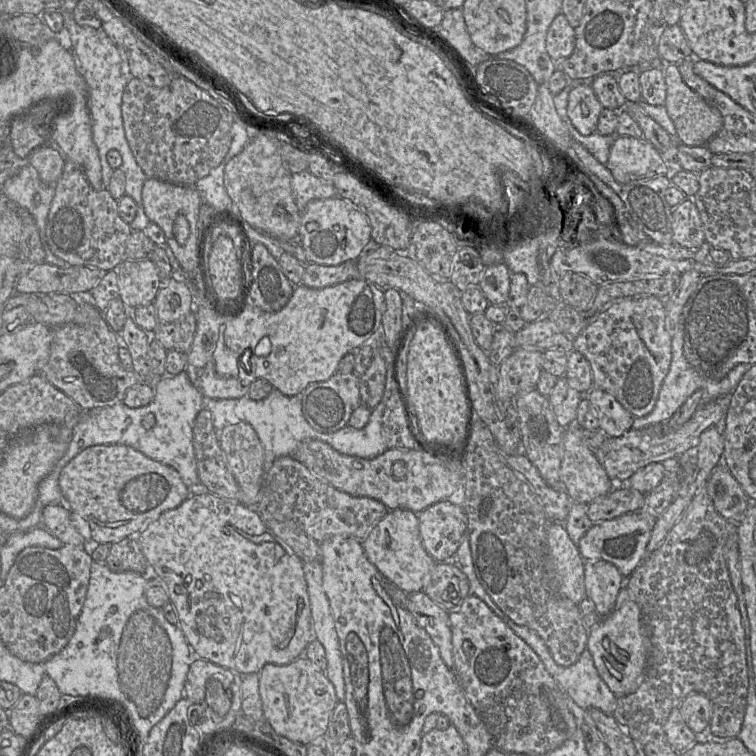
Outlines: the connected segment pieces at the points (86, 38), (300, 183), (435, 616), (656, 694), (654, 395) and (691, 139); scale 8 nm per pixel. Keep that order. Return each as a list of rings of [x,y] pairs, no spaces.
[[[62,1],[61,14],[64,26],[68,30],[72,43],[72,53],[78,63],[79,71],[88,88],[88,110],[92,119],[92,139],[98,149],[101,162],[102,184],[107,189],[113,169],[107,162],[106,155],[111,149],[119,151],[122,156],[122,165],[126,178],[125,194],[130,196],[137,204],[137,213],[129,224],[131,230],[144,231],[149,224],[142,204],[142,187],[148,178],[137,164],[125,137],[122,119],[122,95],[127,84],[134,78],[128,64],[126,50],[119,48],[102,28],[94,29],[79,25],[73,16],[77,3],[64,3]]]
[[[308,170],[292,174],[291,184],[295,203],[300,210],[300,217],[301,211],[311,200],[337,196],[332,181],[316,177]]]
[[[423,590],[408,593],[408,611],[438,647],[444,663],[454,667],[449,611],[434,602]]]
[[[703,485],[698,490],[688,507],[685,509],[680,519],[667,533],[661,545],[650,555],[647,555],[647,557],[628,577],[627,582],[624,584],[624,586],[628,589],[631,598],[637,603],[640,609],[644,634],[648,637],[648,660],[638,688],[631,694],[618,697],[615,710],[611,715],[638,746],[642,746],[657,736],[663,736],[664,725],[670,713],[673,709],[679,708],[682,701],[691,693],[704,694],[712,704],[712,718],[706,733],[706,737],[698,737],[696,735],[696,741],[698,741],[700,738],[738,738],[747,706],[749,678],[745,647],[745,629],[742,624],[737,595],[733,588],[726,562],[726,546],[728,542],[737,541],[737,526],[738,525],[735,522],[731,522],[718,514],[714,508],[711,498],[708,495],[706,485]]]
[[[644,295],[613,304],[575,337],[573,349],[589,362],[593,387],[611,394],[633,417],[650,413],[657,401],[664,378],[672,361],[673,336],[666,329],[664,301]]]
[[[664,63],[666,99],[664,106],[676,128],[676,138],[687,146],[706,146],[723,127],[721,113],[686,85],[677,63]]]

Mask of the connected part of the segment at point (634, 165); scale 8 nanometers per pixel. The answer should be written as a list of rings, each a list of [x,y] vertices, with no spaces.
[[[615,135],[605,165],[614,179],[622,184],[661,175],[670,177],[670,167],[643,136]]]

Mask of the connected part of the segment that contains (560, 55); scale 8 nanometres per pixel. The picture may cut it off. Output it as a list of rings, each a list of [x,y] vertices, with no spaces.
[[[563,14],[552,21],[546,35],[546,50],[553,61],[569,57],[575,46],[575,31]]]

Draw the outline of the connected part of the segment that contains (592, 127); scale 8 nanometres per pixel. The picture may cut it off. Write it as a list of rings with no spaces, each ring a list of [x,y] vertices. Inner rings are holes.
[[[590,82],[580,83],[569,93],[567,115],[577,131],[584,136],[596,131],[597,121],[603,108]]]

